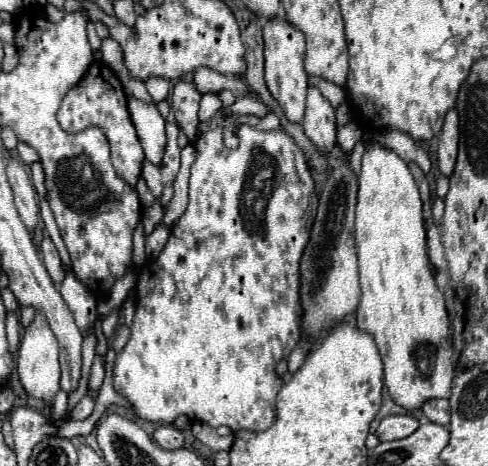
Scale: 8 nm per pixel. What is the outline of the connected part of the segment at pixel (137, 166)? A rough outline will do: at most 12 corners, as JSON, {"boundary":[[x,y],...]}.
{"boundary":[[93,62],[57,112],[67,132],[99,126],[135,188],[143,148],[117,76]]}

